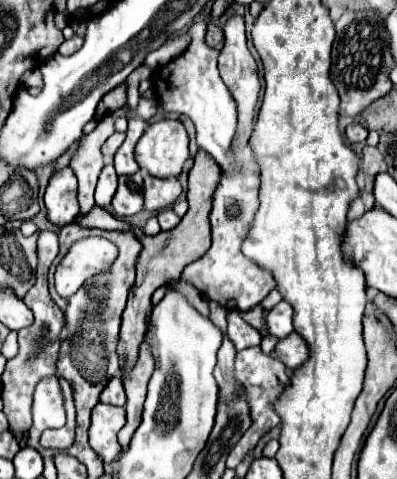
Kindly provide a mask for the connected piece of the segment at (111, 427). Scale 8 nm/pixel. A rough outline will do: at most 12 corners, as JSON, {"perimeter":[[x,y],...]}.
{"perimeter":[[93,407],[89,445],[105,463],[121,453],[125,407]]}

